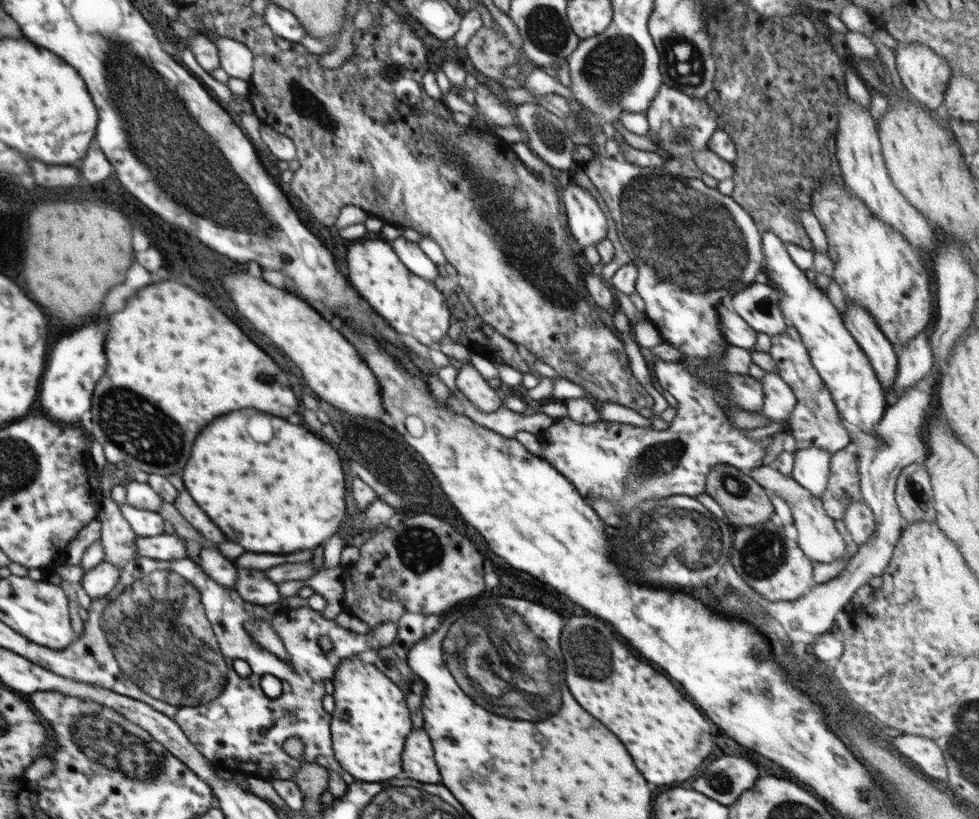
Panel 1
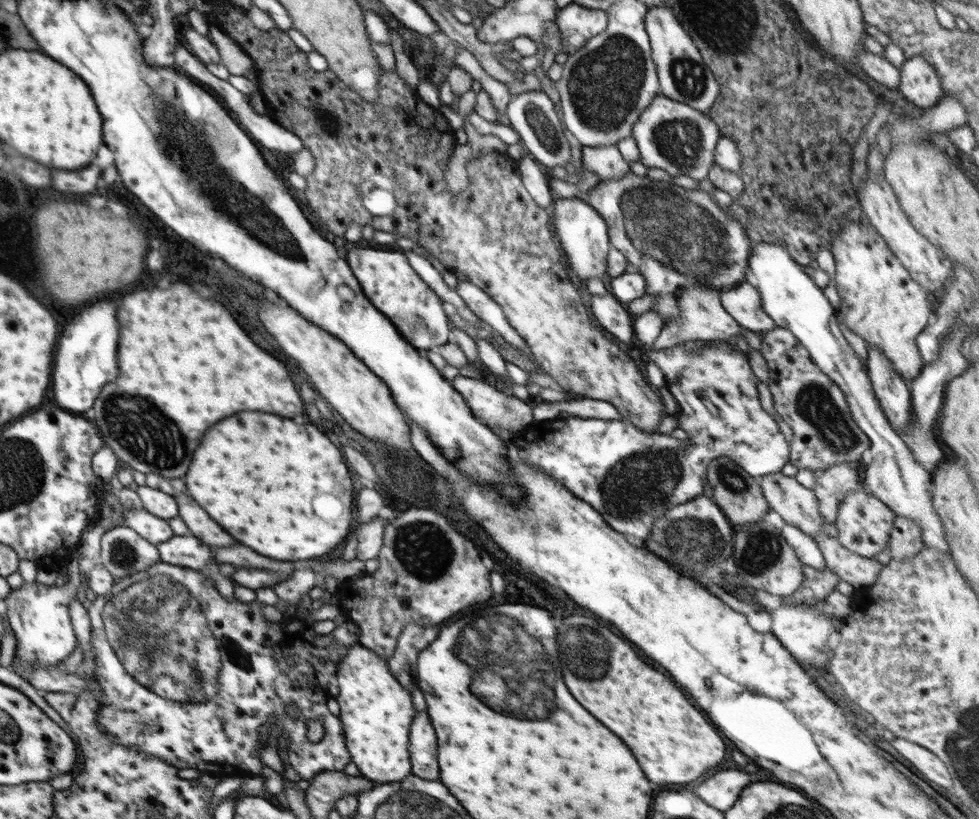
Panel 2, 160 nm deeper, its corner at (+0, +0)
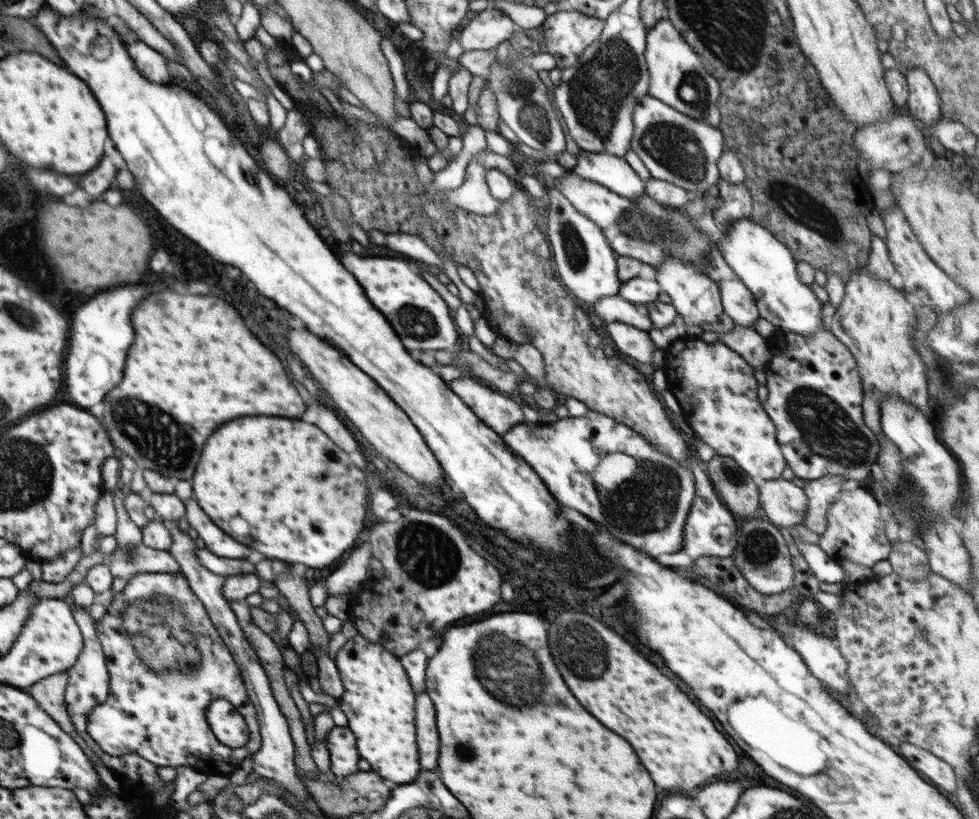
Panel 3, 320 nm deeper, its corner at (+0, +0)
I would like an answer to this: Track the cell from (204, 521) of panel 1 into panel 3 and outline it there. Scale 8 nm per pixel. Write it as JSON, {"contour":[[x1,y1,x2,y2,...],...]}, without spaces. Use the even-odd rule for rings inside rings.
{"contour":[[186,500,185,502,186,515,185,518,190,526,199,534,198,542,201,546,210,550,216,556,222,558,246,558,250,554,250,548,232,540,228,534,224,534,198,506,196,500]]}

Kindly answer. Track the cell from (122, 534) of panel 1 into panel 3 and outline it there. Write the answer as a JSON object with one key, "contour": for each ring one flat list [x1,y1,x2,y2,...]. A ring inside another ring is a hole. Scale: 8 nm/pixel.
{"contour":[[117,542,117,547,111,555,112,564,109,569,114,576,111,587,113,598,122,592,133,574,181,571,180,565,169,551,150,548,143,542]]}

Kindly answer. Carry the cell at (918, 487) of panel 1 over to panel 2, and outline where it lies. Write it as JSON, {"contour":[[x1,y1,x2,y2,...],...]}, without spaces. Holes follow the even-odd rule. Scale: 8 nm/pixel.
{"contour":[[896,516,889,538,889,555,904,560,918,554,924,547,922,529,916,521]]}

